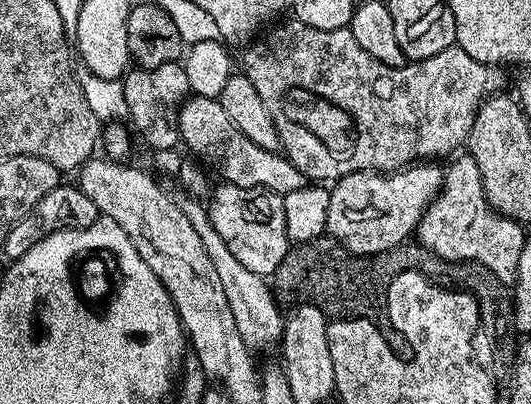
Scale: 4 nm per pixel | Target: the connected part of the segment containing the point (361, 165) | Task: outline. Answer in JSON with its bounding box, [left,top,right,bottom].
[242,17,505,181]

